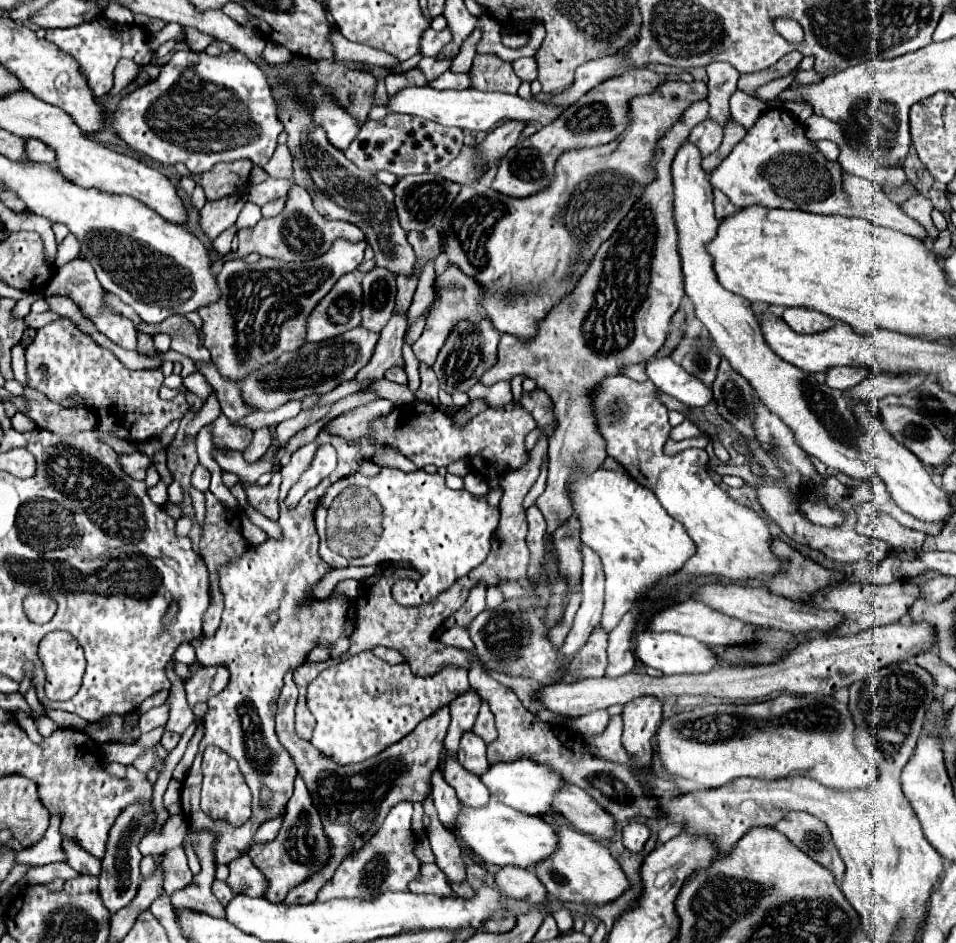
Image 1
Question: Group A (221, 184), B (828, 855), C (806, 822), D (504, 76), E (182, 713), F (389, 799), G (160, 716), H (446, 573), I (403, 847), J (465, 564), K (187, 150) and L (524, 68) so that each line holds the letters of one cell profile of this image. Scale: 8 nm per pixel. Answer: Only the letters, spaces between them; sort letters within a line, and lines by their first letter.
A
B C
D
E
F
G
H J
I
K
L

